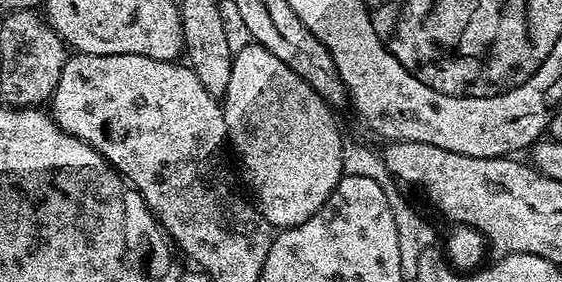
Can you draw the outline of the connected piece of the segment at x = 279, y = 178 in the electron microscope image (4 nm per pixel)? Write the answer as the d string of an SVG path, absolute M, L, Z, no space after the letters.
M255 43L243 46L233 54L231 66L231 82L227 82L227 90L223 97L225 109L225 125L229 131L228 143L231 152L237 155L239 163L245 167L245 180L251 191L257 195L255 206L272 224L274 229L294 228L327 202L329 195L342 178L341 143L343 134L337 129L334 109L326 104L325 99L307 86L295 70L283 66L271 50Z

